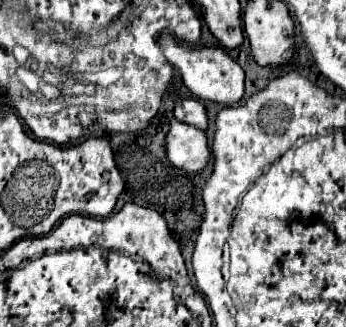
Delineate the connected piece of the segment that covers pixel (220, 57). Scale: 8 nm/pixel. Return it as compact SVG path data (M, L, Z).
M163 33L159 39L163 53L171 65L181 71L183 83L197 99L217 101L217 103L237 103L245 91L245 73L241 65L223 47L203 47L203 45L183 45L170 34Z

